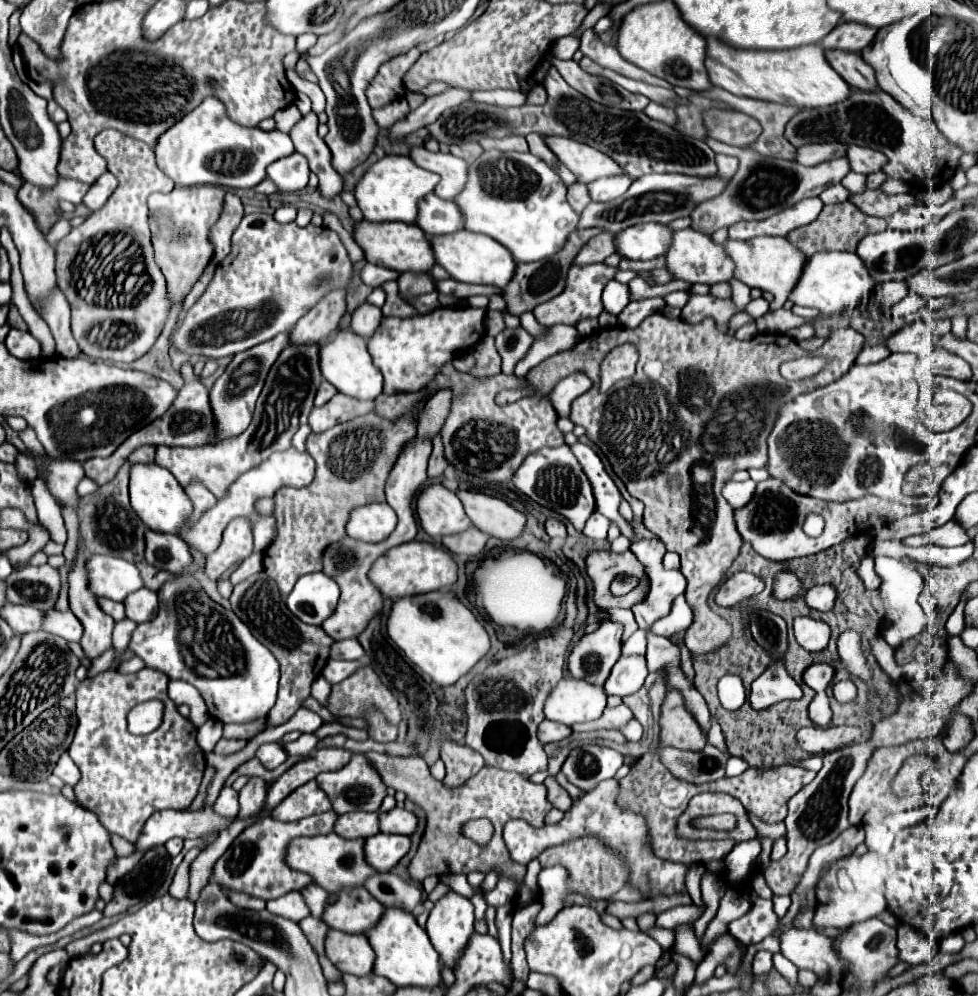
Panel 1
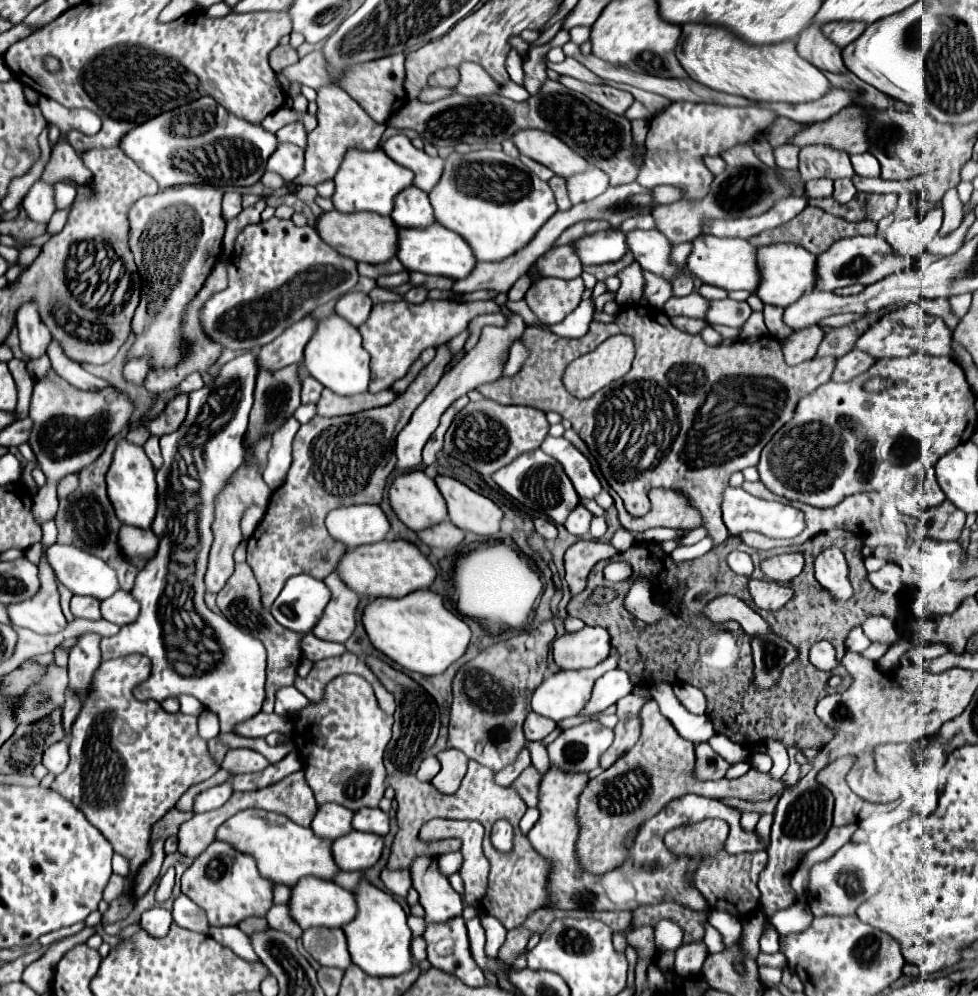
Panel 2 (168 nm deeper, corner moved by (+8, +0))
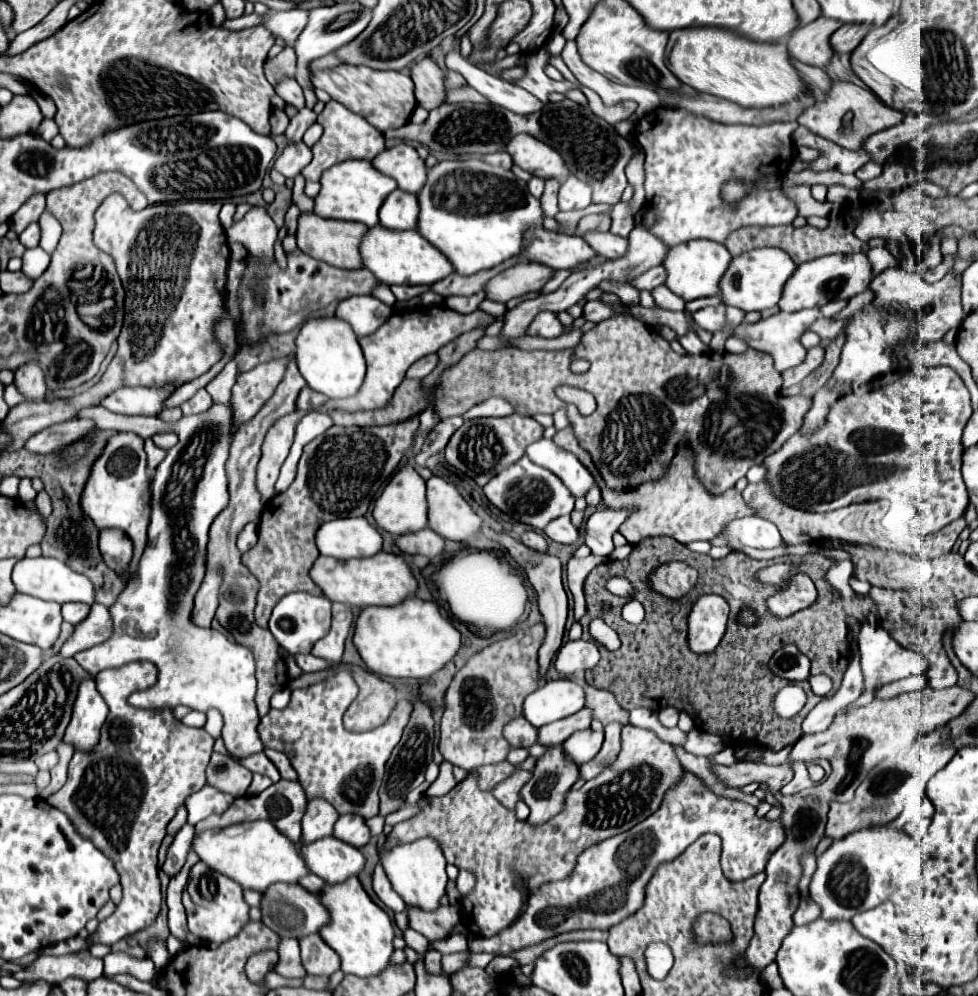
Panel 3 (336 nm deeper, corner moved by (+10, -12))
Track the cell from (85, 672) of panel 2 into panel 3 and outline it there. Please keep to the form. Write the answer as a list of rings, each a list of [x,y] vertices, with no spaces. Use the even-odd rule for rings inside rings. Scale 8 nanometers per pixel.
[[[86,677],[78,685],[78,695],[72,711],[72,721],[66,729],[64,741],[72,743],[78,751],[88,751],[100,735],[100,727],[106,721],[108,705],[96,689],[92,677]]]

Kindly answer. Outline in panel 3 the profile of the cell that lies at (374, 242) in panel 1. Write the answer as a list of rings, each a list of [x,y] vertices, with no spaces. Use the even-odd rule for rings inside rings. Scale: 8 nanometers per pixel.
[[[302,213],[298,219],[298,231],[296,241],[302,251],[306,251],[310,257],[318,261],[326,261],[340,269],[362,269],[362,255],[360,255],[360,243],[364,235],[368,233],[368,227],[362,223],[350,223],[350,221],[330,221],[322,219],[314,213]]]

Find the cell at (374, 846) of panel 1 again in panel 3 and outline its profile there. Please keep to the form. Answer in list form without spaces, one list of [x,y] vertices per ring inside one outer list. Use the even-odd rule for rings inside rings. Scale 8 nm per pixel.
[[[330,837],[330,839],[318,839],[318,843],[302,843],[302,853],[306,855],[306,863],[310,863],[310,871],[318,877],[326,879],[326,883],[336,885],[344,883],[352,875],[360,875],[366,857],[360,853],[360,849]]]

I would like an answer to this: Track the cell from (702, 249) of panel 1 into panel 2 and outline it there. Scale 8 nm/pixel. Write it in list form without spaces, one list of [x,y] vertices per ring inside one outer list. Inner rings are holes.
[[[634,229],[634,231],[628,231],[624,235],[626,235],[628,249],[634,253],[634,259],[642,265],[642,269],[652,271],[652,273],[664,277],[666,281],[672,279],[678,271],[688,275],[688,271],[684,267],[670,265],[672,245],[668,243],[668,239],[662,233]]]

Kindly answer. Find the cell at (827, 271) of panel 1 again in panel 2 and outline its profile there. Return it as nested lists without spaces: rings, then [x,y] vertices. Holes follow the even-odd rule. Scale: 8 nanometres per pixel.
[[[790,243],[778,245],[764,245],[756,251],[756,263],[760,263],[760,287],[756,287],[756,297],[760,297],[766,305],[780,305],[788,307],[790,303],[798,301],[802,295],[810,293],[816,275],[816,255],[804,251],[804,247],[796,247]]]

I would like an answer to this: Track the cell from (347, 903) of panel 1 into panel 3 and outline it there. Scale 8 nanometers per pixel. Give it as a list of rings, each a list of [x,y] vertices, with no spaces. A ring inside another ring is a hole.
[[[280,883],[278,887],[270,887],[270,891],[264,893],[264,899],[262,899],[262,921],[272,931],[276,931],[280,937],[286,935],[286,937],[302,939],[306,935],[320,933],[320,929],[330,923],[330,911],[322,903],[320,895],[314,895],[314,893],[306,891],[300,885],[298,887],[290,887],[288,883]]]

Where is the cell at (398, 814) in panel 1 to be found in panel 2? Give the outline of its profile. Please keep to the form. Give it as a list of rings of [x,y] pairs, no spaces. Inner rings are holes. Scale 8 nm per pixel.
[[[364,807],[354,813],[352,817],[352,829],[356,831],[366,831],[366,833],[376,833],[376,835],[386,835],[390,829],[390,819],[382,809],[370,809]]]

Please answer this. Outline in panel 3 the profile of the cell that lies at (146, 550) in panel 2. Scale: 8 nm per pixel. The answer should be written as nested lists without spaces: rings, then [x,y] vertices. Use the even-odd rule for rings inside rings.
[[[102,529],[100,531],[100,551],[110,569],[114,569],[118,575],[128,573],[128,567],[134,555],[134,543],[128,539],[124,531]]]

